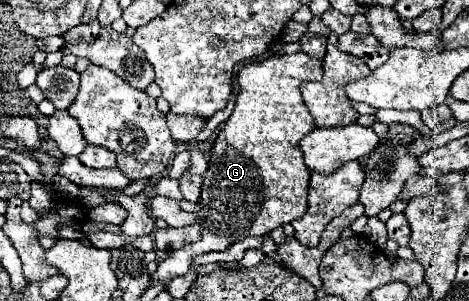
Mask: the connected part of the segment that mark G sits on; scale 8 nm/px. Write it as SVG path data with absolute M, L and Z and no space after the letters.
M303 52L273 56L261 64L247 64L239 72L241 92L235 110L215 140L209 168L203 176L199 210L195 212L201 226L201 240L169 254L157 272L151 274L151 284L155 280L169 284L175 276L185 276L191 256L195 254L221 252L221 218L223 234L241 240L269 234L277 226L303 216L307 210L309 170L303 164L299 140L311 132L315 124L301 98L299 86L303 80L319 80L321 76L321 60L313 60Z

